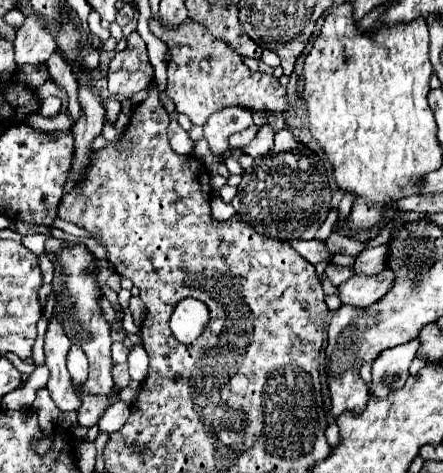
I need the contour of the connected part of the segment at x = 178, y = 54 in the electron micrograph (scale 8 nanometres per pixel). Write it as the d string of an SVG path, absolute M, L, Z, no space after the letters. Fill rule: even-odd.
M152 19L150 21L150 31L160 41L166 41L166 45L172 51L172 61L168 63L168 89L166 89L166 95L176 105L176 111L186 113L194 125L204 125L206 119L212 113L222 111L224 107L246 107L246 109L252 109L252 111L258 111L258 109L284 111L286 109L286 93L276 83L274 75L260 73L260 71L250 71L242 63L240 55L236 55L230 47L224 47L224 43L216 43L216 39L212 39L212 35L208 35L208 31L204 31L198 23L188 23L186 21L184 27L180 27L180 31L164 31L164 29L160 29L160 23L156 19Z

